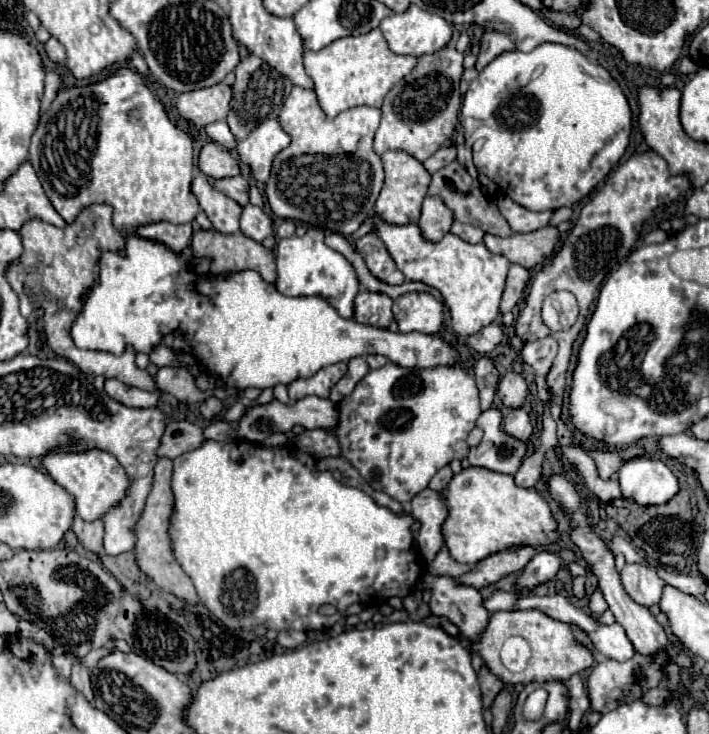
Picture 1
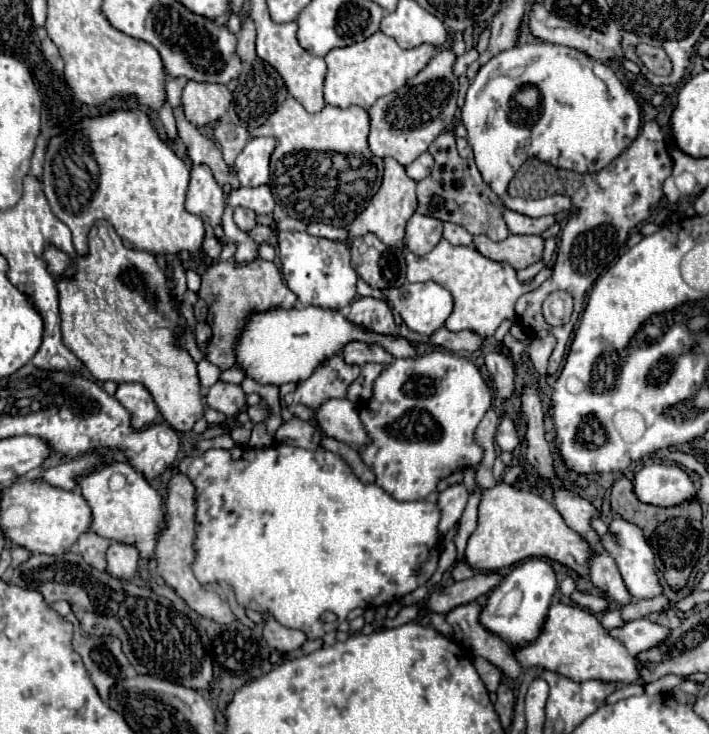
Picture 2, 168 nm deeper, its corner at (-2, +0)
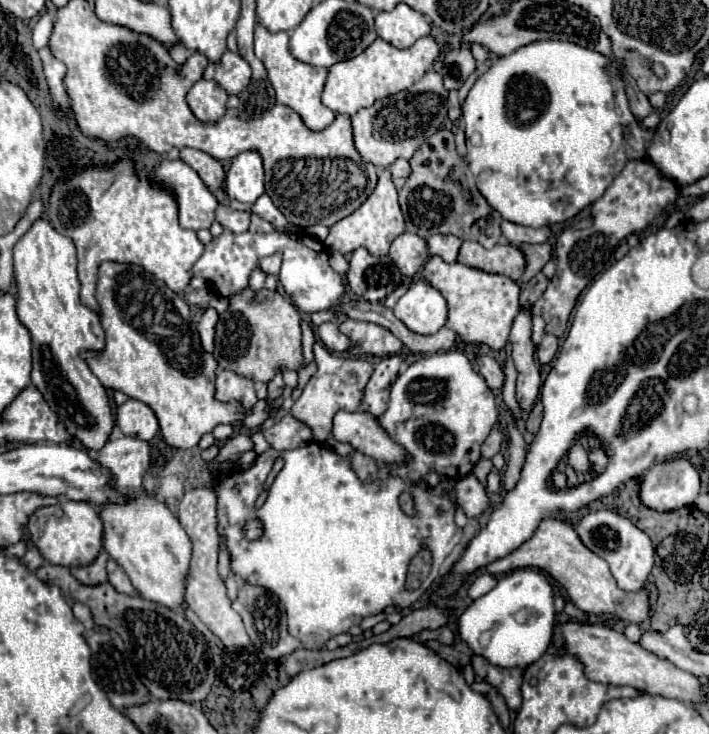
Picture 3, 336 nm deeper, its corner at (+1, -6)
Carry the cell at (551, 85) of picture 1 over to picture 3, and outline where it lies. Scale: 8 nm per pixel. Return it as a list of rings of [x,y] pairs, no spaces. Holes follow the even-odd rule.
[[[538,40],[538,42],[526,44],[518,50],[514,50],[508,56],[500,56],[472,86],[468,98],[462,106],[462,114],[464,114],[464,124],[466,124],[466,146],[468,146],[466,162],[468,162],[468,168],[474,172],[480,194],[504,220],[522,224],[522,226],[530,226],[530,228],[550,226],[550,224],[558,224],[558,222],[566,222],[566,220],[574,218],[578,212],[582,212],[586,206],[590,206],[598,196],[602,196],[602,192],[622,172],[622,168],[628,160],[636,160],[636,158],[642,160],[646,156],[646,148],[650,146],[652,136],[654,136],[650,130],[642,128],[640,122],[636,122],[630,112],[628,98],[624,94],[622,70],[618,66],[614,66],[612,60],[602,56],[600,52],[578,46],[574,42],[564,42],[564,40]]]

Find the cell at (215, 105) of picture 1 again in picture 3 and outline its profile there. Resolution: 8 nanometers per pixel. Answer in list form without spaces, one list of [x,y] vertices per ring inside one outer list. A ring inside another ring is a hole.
[[[200,78],[188,92],[186,102],[194,116],[202,122],[216,122],[226,114],[228,94],[214,80]]]

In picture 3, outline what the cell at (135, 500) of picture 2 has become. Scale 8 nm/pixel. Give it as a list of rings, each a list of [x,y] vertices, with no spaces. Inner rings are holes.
[[[134,492],[130,500],[132,502],[128,504],[106,504],[106,508],[102,508],[100,518],[104,522],[104,550],[128,574],[132,586],[142,598],[170,610],[180,610],[184,606],[192,542],[166,504],[152,500],[146,492]]]

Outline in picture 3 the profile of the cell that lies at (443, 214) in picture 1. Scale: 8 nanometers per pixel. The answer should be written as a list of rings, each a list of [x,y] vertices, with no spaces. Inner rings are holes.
[[[404,232],[392,242],[388,256],[406,278],[414,278],[414,274],[422,268],[422,264],[428,258],[426,240],[410,232]]]

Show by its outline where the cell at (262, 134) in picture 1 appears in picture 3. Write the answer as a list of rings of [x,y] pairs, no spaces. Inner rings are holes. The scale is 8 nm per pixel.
[[[242,152],[228,168],[224,192],[228,198],[254,204],[264,194],[262,158],[256,152]]]

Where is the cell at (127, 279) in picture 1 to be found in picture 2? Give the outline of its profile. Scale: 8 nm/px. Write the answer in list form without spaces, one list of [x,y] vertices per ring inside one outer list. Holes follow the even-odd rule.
[[[319,306],[305,308],[271,308],[265,312],[253,312],[247,316],[243,330],[235,338],[235,368],[241,368],[245,376],[259,384],[281,386],[287,382],[303,382],[313,374],[317,366],[329,358],[341,354],[349,342],[379,344],[395,358],[415,358],[415,346],[403,336],[385,336],[367,330],[347,320],[339,310],[325,310]]]

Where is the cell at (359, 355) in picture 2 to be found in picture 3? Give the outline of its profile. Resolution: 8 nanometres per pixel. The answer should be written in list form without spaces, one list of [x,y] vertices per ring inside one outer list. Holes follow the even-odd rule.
[[[324,322],[318,326],[318,336],[320,340],[324,342],[324,346],[328,350],[334,350],[334,352],[348,352],[350,348],[350,340],[348,336],[342,336],[342,332],[338,330],[338,324],[336,322]]]

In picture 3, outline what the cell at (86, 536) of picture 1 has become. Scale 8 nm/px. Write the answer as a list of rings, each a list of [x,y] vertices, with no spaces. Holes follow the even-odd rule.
[[[102,550],[100,556],[98,556],[90,566],[70,568],[70,572],[72,572],[72,576],[74,576],[80,584],[86,584],[86,586],[104,584],[104,582],[108,582],[108,576],[106,576],[106,560],[108,560],[108,554]]]

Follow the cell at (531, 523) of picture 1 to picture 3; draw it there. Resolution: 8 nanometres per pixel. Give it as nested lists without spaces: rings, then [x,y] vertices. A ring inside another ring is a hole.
[[[556,518],[542,520],[542,524],[538,526],[538,532],[534,532],[534,536],[526,544],[522,544],[522,548],[514,550],[510,556],[504,556],[502,560],[496,560],[494,564],[486,566],[486,570],[490,574],[504,574],[504,572],[518,570],[518,568],[540,568],[540,570],[548,572],[556,582],[560,582],[566,588],[574,606],[578,606],[580,610],[586,610],[588,614],[624,620],[626,624],[642,624],[650,614],[648,590],[646,588],[640,588],[638,592],[622,590],[616,584],[606,560],[602,560],[594,552],[590,552],[578,540],[578,534],[574,532],[574,528]]]

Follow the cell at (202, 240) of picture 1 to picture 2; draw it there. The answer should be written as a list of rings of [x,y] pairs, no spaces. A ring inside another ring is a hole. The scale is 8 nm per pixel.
[[[233,258],[207,262],[199,298],[209,308],[207,324],[213,330],[213,338],[205,350],[205,358],[221,370],[233,368],[233,338],[237,336],[237,330],[241,330],[241,326],[245,324],[245,314],[249,314],[249,310],[293,308],[297,300],[297,296],[287,288],[275,262],[263,258],[255,258],[245,264],[237,264]]]

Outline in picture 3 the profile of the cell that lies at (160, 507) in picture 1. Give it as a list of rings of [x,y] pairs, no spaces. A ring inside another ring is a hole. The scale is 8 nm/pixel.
[[[196,488],[184,494],[180,500],[178,508],[178,520],[182,528],[188,532],[192,544],[194,544],[194,554],[190,562],[190,576],[188,576],[188,586],[186,586],[186,604],[196,612],[196,616],[208,626],[210,632],[214,632],[224,646],[248,646],[250,638],[242,626],[242,618],[238,612],[232,608],[230,598],[226,594],[226,586],[218,576],[218,516],[216,516],[216,494],[212,488]]]

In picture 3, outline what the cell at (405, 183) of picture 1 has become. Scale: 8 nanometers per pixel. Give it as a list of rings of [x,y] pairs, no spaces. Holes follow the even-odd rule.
[[[380,170],[374,192],[358,210],[354,210],[350,216],[342,218],[338,224],[330,228],[330,234],[324,240],[324,246],[328,250],[338,250],[340,254],[350,254],[356,248],[364,246],[372,256],[386,256],[392,240],[402,232],[404,232],[404,216],[398,206],[398,192],[390,180],[390,172]]]

